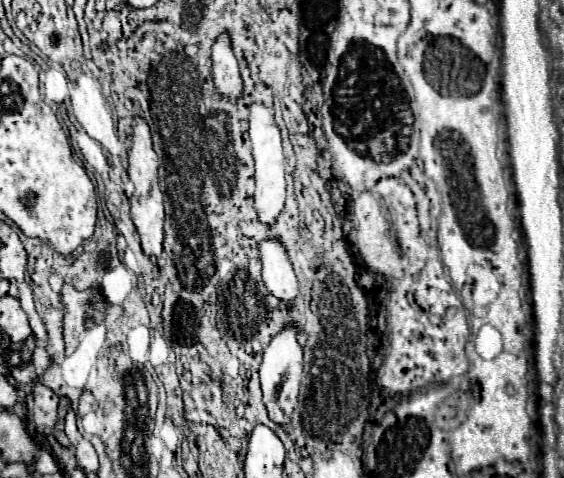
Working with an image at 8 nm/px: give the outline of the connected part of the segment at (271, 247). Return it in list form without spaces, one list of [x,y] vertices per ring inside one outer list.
[[[262,239],[258,243],[258,251],[262,259],[262,279],[268,291],[284,303],[296,299],[298,279],[292,269],[292,263],[288,261],[284,243],[280,239]]]

